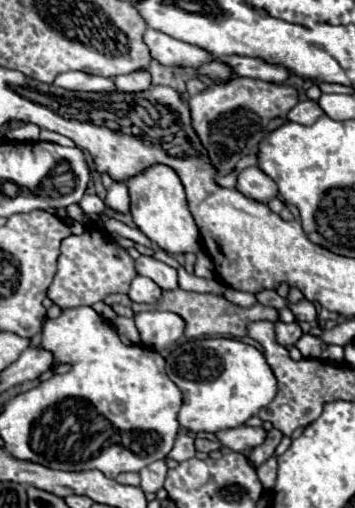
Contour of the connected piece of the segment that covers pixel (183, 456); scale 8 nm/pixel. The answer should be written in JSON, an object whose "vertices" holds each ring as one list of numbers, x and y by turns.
{"vertices":[[179,431,173,449,169,451,167,459,175,459,175,461,187,461,195,457,195,447,193,447,193,437,187,431]]}

